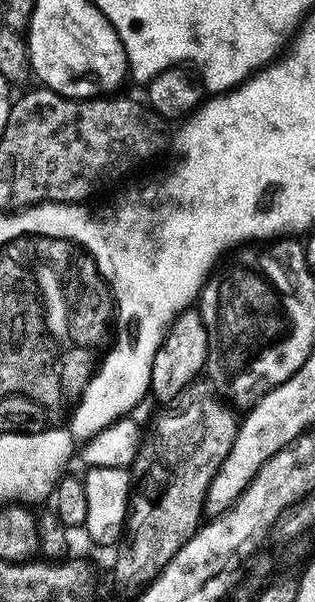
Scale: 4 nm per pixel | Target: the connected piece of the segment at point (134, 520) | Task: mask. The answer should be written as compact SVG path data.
M196 388L186 391L180 402L166 407L169 409L152 421L131 465L135 495L127 517L129 545L113 564L113 572L121 584L146 585L197 533L211 478L215 478L219 466L223 466L223 458L231 454L239 427L234 405L224 395Z

